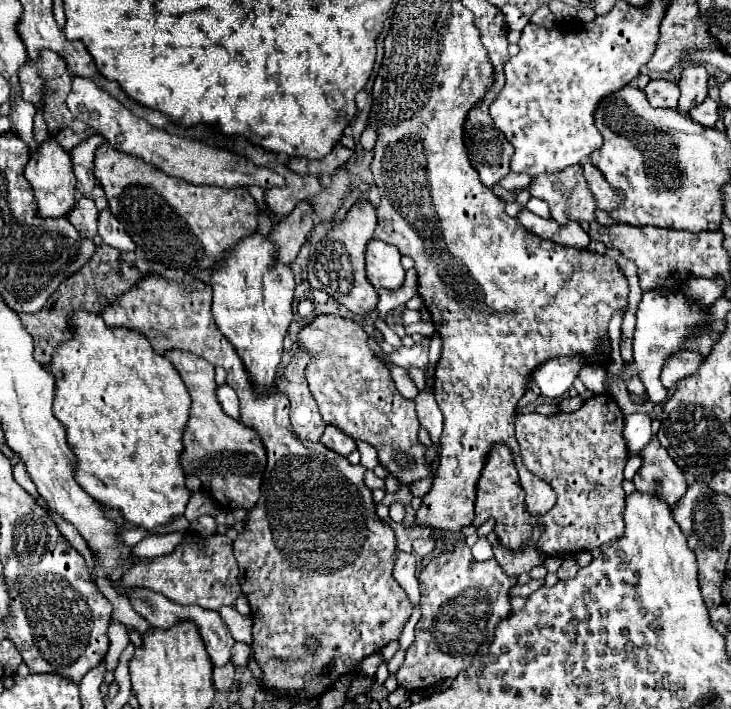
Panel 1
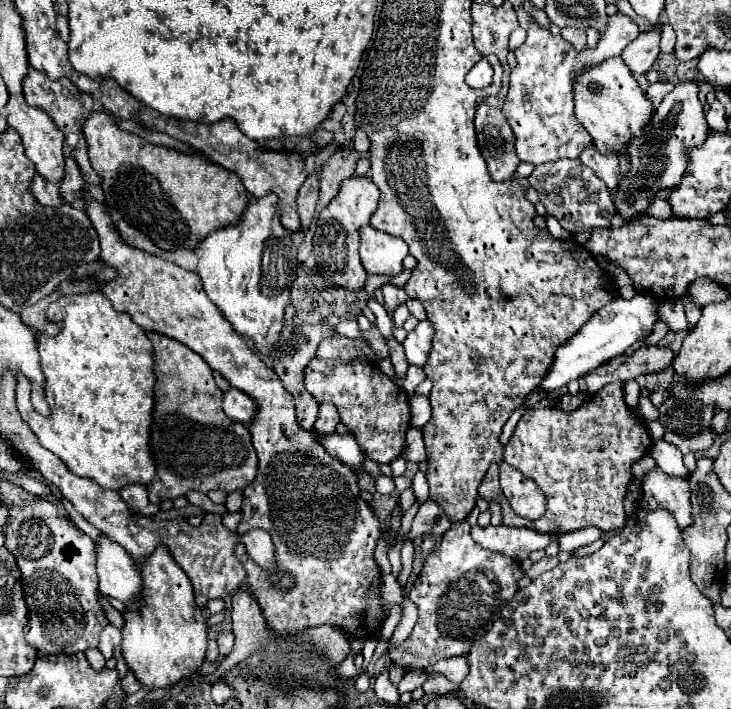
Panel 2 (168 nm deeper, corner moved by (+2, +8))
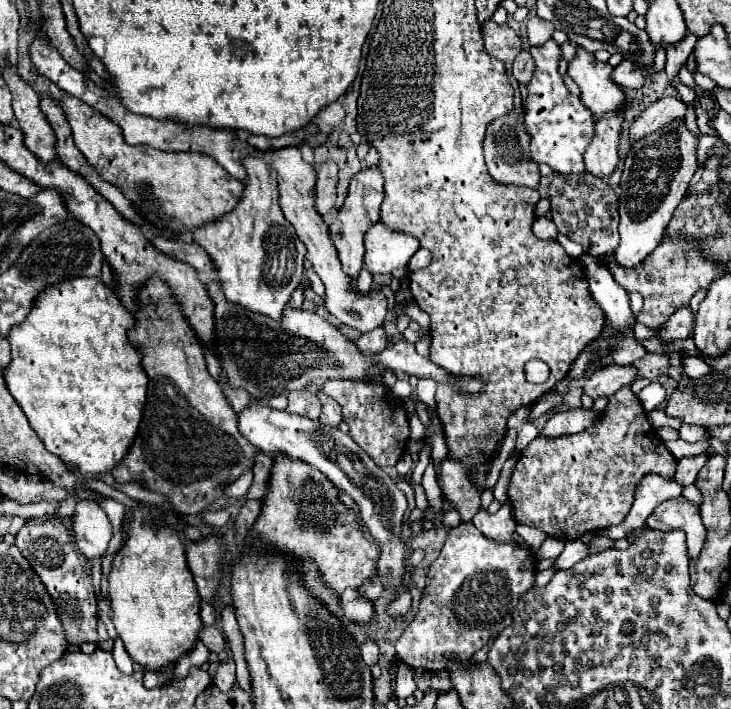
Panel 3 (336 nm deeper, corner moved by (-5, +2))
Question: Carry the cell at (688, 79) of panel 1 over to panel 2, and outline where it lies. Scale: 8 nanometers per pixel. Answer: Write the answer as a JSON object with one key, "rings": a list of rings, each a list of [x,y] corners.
{"rings":[[[685,80],[677,84],[659,104],[653,114],[653,120],[649,120],[649,128],[645,128],[645,136],[633,140],[633,144],[627,148],[629,170],[619,180],[615,192],[615,208],[625,222],[647,214],[647,208],[659,192],[675,188],[681,182],[681,176],[685,174],[685,168],[689,164],[685,152],[689,148],[701,146],[707,134],[709,126],[701,102],[697,98],[697,84],[693,84],[693,80]]]}

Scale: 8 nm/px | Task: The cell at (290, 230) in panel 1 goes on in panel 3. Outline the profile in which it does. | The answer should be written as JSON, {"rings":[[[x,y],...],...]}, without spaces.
{"rings":[[[334,162],[322,164],[322,170],[318,172],[316,180],[316,212],[320,216],[326,216],[336,200],[336,182],[338,182],[338,166]]]}

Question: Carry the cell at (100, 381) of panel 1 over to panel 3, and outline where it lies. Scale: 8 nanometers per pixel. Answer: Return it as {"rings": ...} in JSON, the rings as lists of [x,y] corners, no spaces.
{"rings":[[[76,278],[76,282],[64,282],[64,286],[52,286],[52,290],[48,290],[48,294],[44,294],[44,298],[40,298],[40,302],[36,302],[36,306],[32,308],[32,314],[28,314],[28,318],[22,324],[14,326],[8,334],[8,342],[12,348],[12,364],[6,368],[4,376],[6,376],[10,394],[20,404],[32,430],[38,434],[38,438],[42,440],[46,450],[56,454],[62,462],[76,466],[80,470],[80,474],[86,476],[88,480],[100,480],[100,476],[110,474],[116,468],[116,464],[120,464],[122,458],[128,454],[128,450],[132,448],[132,442],[136,440],[136,434],[138,434],[138,426],[140,426],[144,404],[146,404],[148,376],[140,368],[138,350],[128,340],[128,330],[132,330],[132,328],[136,328],[134,316],[128,314],[128,310],[124,310],[124,306],[116,298],[116,294],[112,294],[110,286],[104,286],[104,282],[100,278]]]}

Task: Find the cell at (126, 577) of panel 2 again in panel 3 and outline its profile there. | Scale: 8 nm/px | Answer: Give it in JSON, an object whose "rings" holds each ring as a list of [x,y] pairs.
{"rings":[[[80,502],[76,506],[74,520],[74,538],[80,552],[86,558],[102,558],[108,550],[108,542],[112,538],[112,524],[100,506],[94,502]]]}

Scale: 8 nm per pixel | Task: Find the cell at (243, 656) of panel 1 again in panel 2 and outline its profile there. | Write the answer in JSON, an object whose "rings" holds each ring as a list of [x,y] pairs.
{"rings":[[[217,632],[217,646],[219,646],[219,654],[229,654],[233,650],[233,640],[235,636],[231,632]]]}

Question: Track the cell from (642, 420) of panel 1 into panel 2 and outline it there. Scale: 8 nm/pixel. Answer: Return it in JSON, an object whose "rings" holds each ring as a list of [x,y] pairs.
{"rings":[[[617,294],[571,340],[567,340],[567,344],[557,348],[553,366],[549,368],[541,386],[547,392],[559,390],[561,386],[569,384],[571,380],[579,380],[587,372],[599,368],[603,362],[611,360],[613,356],[623,354],[625,348],[629,348],[633,342],[647,338],[657,320],[657,308],[659,308],[659,302],[651,294],[635,294],[631,300],[625,300]]]}

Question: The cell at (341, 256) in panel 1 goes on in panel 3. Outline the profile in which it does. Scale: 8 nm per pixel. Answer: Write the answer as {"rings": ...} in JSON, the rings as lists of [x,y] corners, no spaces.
{"rings":[[[376,166],[366,168],[360,174],[356,174],[356,178],[352,178],[352,182],[348,186],[348,196],[344,200],[344,206],[338,210],[336,220],[328,226],[330,240],[334,242],[334,246],[338,250],[338,258],[342,262],[342,270],[354,280],[358,278],[358,274],[364,266],[364,234],[372,224],[376,224],[380,220],[378,212],[380,212],[380,204],[384,198],[382,186],[384,186],[384,178]]]}

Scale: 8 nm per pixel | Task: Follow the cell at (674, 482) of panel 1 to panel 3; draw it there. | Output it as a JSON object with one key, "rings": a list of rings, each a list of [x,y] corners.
{"rings":[[[684,496],[672,498],[662,502],[648,518],[648,528],[654,530],[684,530],[686,532],[686,544],[688,544],[688,556],[696,558],[700,554],[702,542],[704,542],[704,524],[700,518],[700,508],[686,500]]]}

